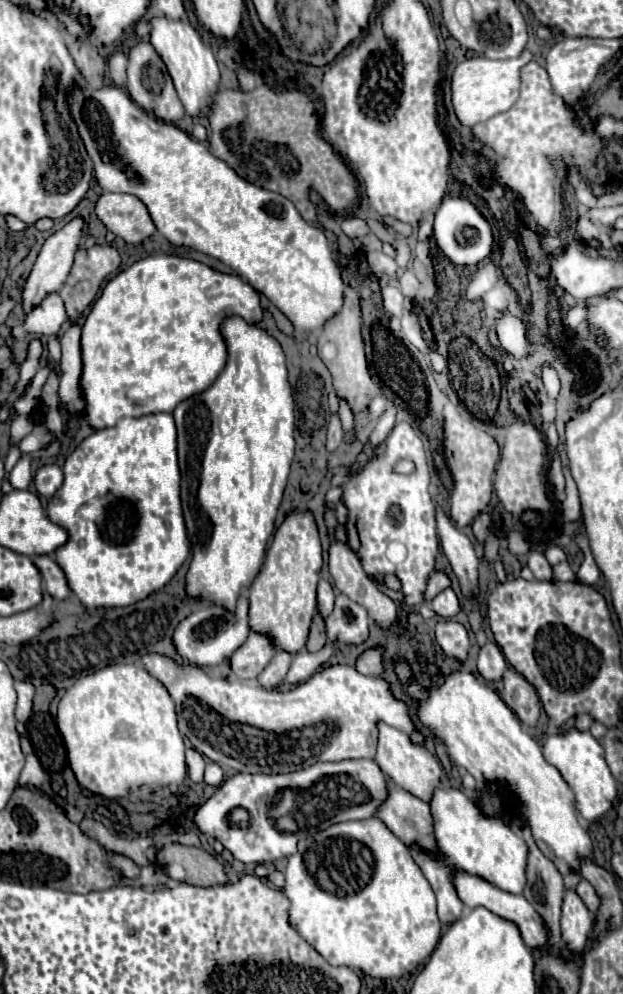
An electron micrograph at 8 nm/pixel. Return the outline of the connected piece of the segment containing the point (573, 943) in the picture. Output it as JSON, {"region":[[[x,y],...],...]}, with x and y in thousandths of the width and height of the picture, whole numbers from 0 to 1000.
{"region":[[[912,893],[905,897],[899,934],[909,952],[918,958],[934,958],[941,950],[941,942],[950,936],[950,920],[941,913],[941,909],[934,909],[934,903],[921,893]]]}

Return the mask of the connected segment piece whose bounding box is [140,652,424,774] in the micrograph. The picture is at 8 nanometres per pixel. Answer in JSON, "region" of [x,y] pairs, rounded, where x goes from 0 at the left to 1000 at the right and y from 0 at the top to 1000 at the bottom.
{"region":[[[241,658],[241,660],[228,660],[225,662],[225,668],[244,678],[250,680],[273,696],[279,708],[283,708],[283,718],[286,718],[286,732],[289,736],[308,746],[308,751],[324,757],[327,761],[334,761],[340,767],[347,769],[360,769],[360,771],[369,771],[376,773],[379,777],[395,777],[395,779],[459,779],[459,777],[475,777],[475,775],[485,775],[485,773],[494,773],[507,767],[546,767],[546,765],[565,765],[565,763],[600,763],[604,759],[604,746],[607,746],[607,734],[604,734],[604,726],[613,724],[639,734],[648,734],[652,738],[661,740],[665,746],[681,746],[681,740],[674,736],[665,734],[665,728],[661,728],[661,722],[655,718],[655,712],[648,706],[636,704],[626,694],[623,694],[623,688],[610,682],[600,682],[600,680],[584,680],[578,678],[571,672],[565,670],[530,670],[530,672],[520,672],[514,676],[507,676],[494,686],[475,690],[472,694],[462,694],[462,696],[446,696],[446,694],[427,694],[421,690],[414,690],[411,686],[388,686],[388,684],[379,684],[379,682],[343,682],[343,680],[334,680],[321,670],[308,670],[308,668],[286,668],[283,664],[270,662],[270,660],[254,660],[254,658]]]}

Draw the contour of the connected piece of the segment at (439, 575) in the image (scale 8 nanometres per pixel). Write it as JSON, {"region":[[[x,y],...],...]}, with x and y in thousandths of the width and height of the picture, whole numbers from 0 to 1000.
{"region":[[[697,575],[687,584],[687,592],[684,592],[684,604],[697,602],[703,596],[709,596],[713,592],[722,590],[722,581],[716,575]]]}

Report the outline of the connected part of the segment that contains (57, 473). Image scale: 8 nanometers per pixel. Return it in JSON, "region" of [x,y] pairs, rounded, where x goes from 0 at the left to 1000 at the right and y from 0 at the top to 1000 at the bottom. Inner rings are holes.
{"region":[[[77,467],[61,473],[58,477],[58,493],[80,501],[100,489],[100,471],[90,467]]]}

